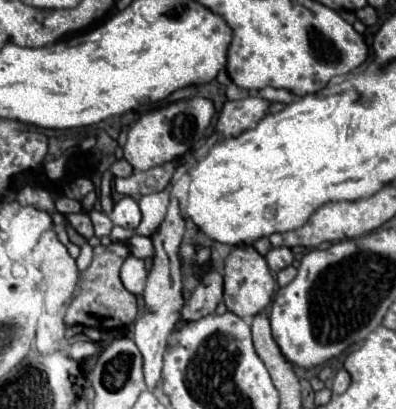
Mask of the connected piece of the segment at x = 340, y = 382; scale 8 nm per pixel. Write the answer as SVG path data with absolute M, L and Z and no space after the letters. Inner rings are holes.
M339 369L337 375L333 377L333 393L343 393L351 383L351 377L345 369Z

